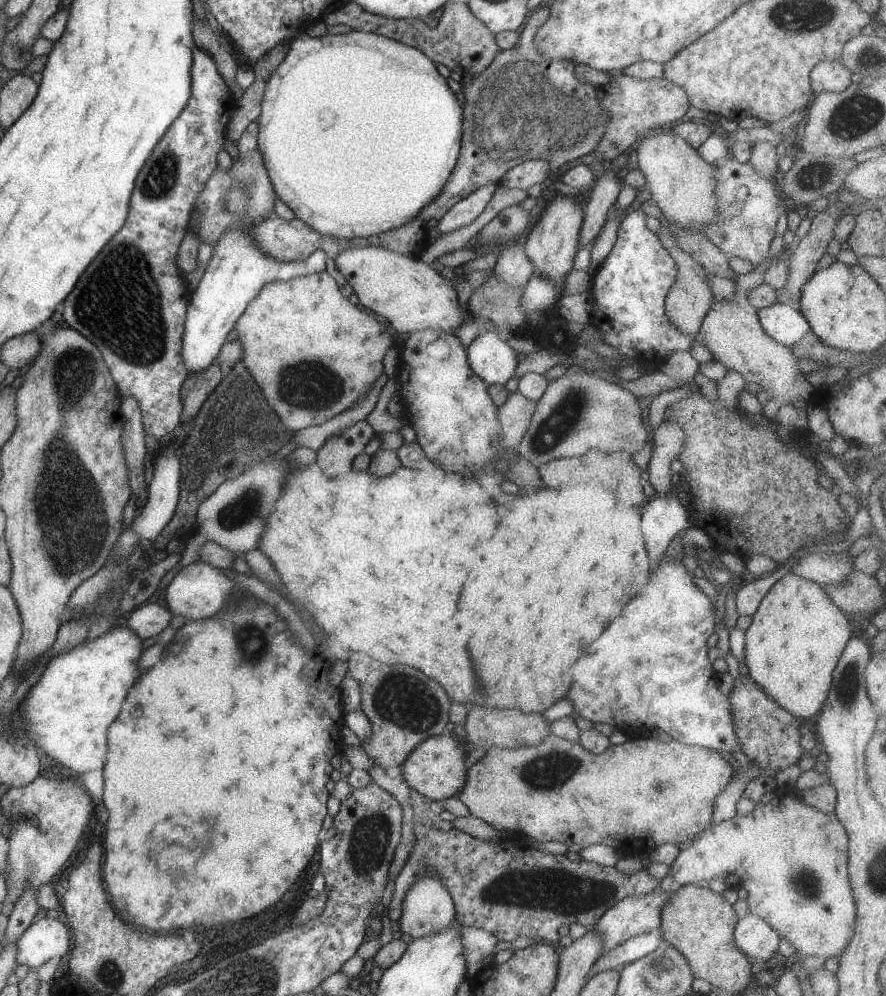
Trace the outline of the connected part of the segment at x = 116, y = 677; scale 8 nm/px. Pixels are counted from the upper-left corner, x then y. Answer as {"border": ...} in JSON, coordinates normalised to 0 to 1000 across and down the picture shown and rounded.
{"border":[[[137,630],[126,631],[116,638],[58,661],[52,667],[52,673],[27,695],[25,715],[21,715],[27,717],[24,731],[26,737],[33,740],[33,745],[43,753],[51,755],[67,768],[72,767],[81,772],[88,779],[104,771],[117,771],[122,730],[135,715],[138,704],[147,690],[159,678],[160,673],[155,665],[160,656],[160,642],[144,630]]]}

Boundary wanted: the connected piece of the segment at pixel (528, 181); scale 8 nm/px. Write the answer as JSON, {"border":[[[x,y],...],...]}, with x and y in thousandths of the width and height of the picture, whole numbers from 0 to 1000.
{"border":[[[616,160],[589,162],[569,174],[565,185],[577,190],[594,192],[603,185],[615,185],[621,171]]]}

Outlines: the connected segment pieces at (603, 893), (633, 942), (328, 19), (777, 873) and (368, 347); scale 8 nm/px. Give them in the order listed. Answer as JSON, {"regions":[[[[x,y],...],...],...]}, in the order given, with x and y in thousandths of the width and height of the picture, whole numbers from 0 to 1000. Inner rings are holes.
{"regions":[[[[515,830],[510,831],[509,833],[500,834],[499,832],[485,832],[483,836],[476,841],[472,841],[470,848],[467,850],[467,854],[462,857],[460,864],[458,865],[454,876],[451,876],[450,880],[446,882],[445,885],[445,896],[442,898],[442,902],[440,903],[440,908],[438,908],[438,918],[441,922],[442,928],[447,929],[451,924],[451,919],[454,918],[454,907],[456,904],[456,899],[459,898],[460,893],[466,889],[466,886],[470,883],[473,883],[476,879],[480,879],[483,874],[492,874],[498,882],[498,887],[506,893],[506,896],[510,899],[512,908],[514,908],[514,924],[517,928],[523,929],[524,931],[537,931],[541,933],[546,933],[547,935],[554,936],[560,940],[560,942],[567,946],[578,946],[580,942],[585,940],[590,940],[594,942],[599,942],[605,945],[625,948],[630,947],[631,943],[633,942],[630,939],[630,932],[634,930],[634,928],[648,928],[648,926],[653,926],[658,928],[661,933],[666,934],[669,928],[686,914],[691,912],[696,906],[700,906],[703,902],[707,901],[721,901],[733,896],[736,896],[740,893],[744,888],[752,887],[746,886],[739,881],[736,881],[734,877],[727,871],[714,876],[713,878],[707,878],[700,876],[695,870],[683,870],[677,869],[668,864],[660,864],[652,859],[644,859],[644,858],[633,858],[633,859],[625,859],[625,857],[615,855],[609,855],[609,853],[600,853],[600,851],[576,851],[576,853],[571,853],[564,849],[564,846],[554,846],[547,844],[546,842],[540,842],[538,840],[533,840],[523,834],[519,834]]],[[[744,933],[721,938],[708,944],[704,948],[691,953],[688,957],[684,957],[673,963],[673,966],[668,969],[667,975],[665,976],[665,984],[679,975],[693,972],[700,973],[709,967],[727,962],[737,954],[740,954],[747,946],[748,942],[746,941]]],[[[392,2],[388,6],[369,14],[365,20],[368,27],[375,25],[391,25],[400,31],[411,31],[435,36],[451,41],[457,45],[475,50],[488,62],[499,63],[508,70],[521,75],[536,75],[544,72],[560,56],[563,46],[559,34],[541,19],[535,16],[526,3],[511,3],[503,6],[499,17],[490,25],[476,20],[446,19],[416,13],[405,4]]],[[[893,788],[877,789],[875,800],[868,805],[856,804],[853,809],[843,819],[831,818],[828,821],[816,823],[815,825],[805,827],[795,832],[788,837],[788,840],[781,846],[771,851],[761,862],[761,865],[755,871],[754,885],[757,888],[769,889],[788,889],[791,884],[802,884],[804,882],[818,882],[821,879],[831,878],[834,882],[834,891],[840,891],[844,896],[843,907],[845,908],[845,916],[861,922],[880,940],[892,944],[892,948],[905,960],[921,959],[929,964],[944,959],[949,960],[954,950],[959,946],[963,936],[965,934],[966,926],[966,907],[964,904],[963,894],[959,890],[958,876],[957,876],[957,852],[958,839],[953,828],[946,823],[942,816],[929,816],[914,808],[911,808],[901,798],[903,795]]],[[[368,271],[301,285],[265,330],[275,350],[272,362],[330,434],[366,426],[414,397],[432,374],[431,361],[447,339],[422,315],[397,306]],[[339,365],[341,376],[327,376]]]]}

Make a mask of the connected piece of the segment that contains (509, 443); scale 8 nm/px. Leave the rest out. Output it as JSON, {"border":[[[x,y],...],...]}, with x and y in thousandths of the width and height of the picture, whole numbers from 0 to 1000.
{"border":[[[584,392],[578,394],[573,402],[562,410],[565,426],[564,438],[568,450],[581,450],[587,446],[591,435],[596,432],[599,420],[604,415],[606,403],[594,400]]]}

